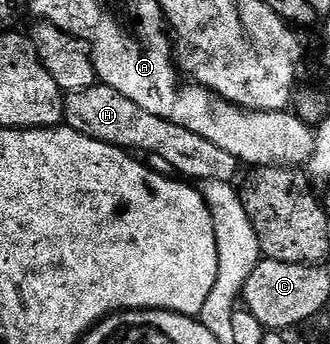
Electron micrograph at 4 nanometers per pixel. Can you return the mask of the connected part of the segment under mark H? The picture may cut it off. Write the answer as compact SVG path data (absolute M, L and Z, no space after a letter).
M103 84L67 95L66 122L73 130L82 132L99 142L121 146L129 152L145 150L144 154L148 156L160 154L173 165L177 175L196 184L210 180L235 183L242 169L239 159L225 149L218 148L218 144L206 140L206 136L198 136L198 132L190 132L170 120L162 120L162 116L154 116L154 112L146 112L146 108L138 108L134 100L122 96L122 92L114 92L114 88Z

